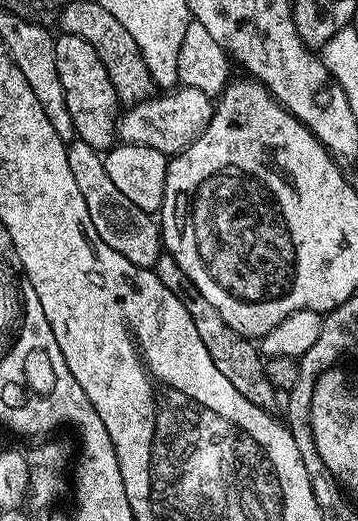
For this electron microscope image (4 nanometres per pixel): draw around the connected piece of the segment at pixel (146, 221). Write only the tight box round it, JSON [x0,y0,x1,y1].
[67,138,161,268]

